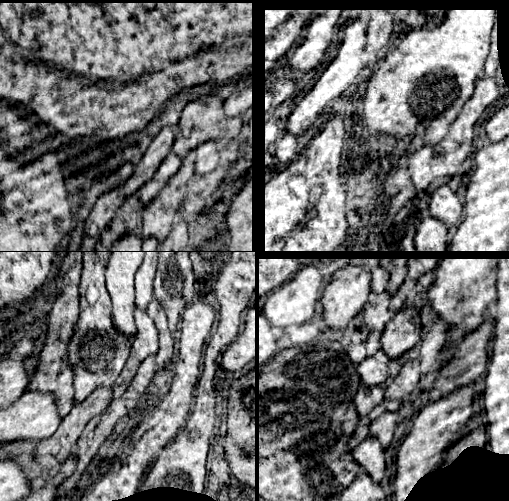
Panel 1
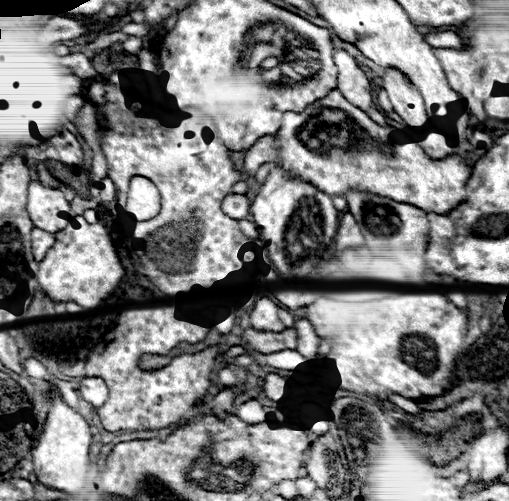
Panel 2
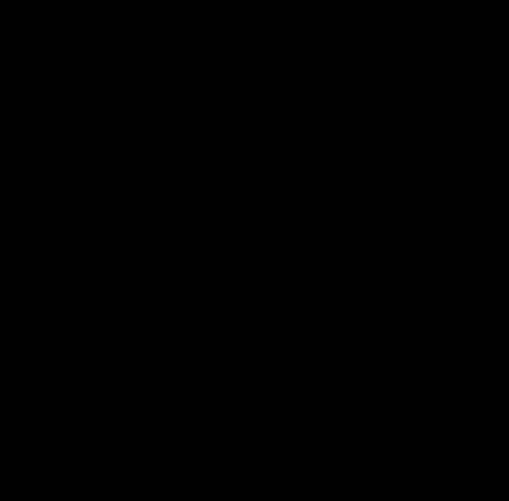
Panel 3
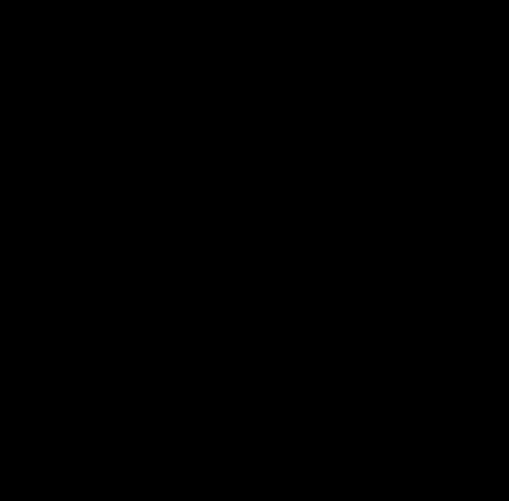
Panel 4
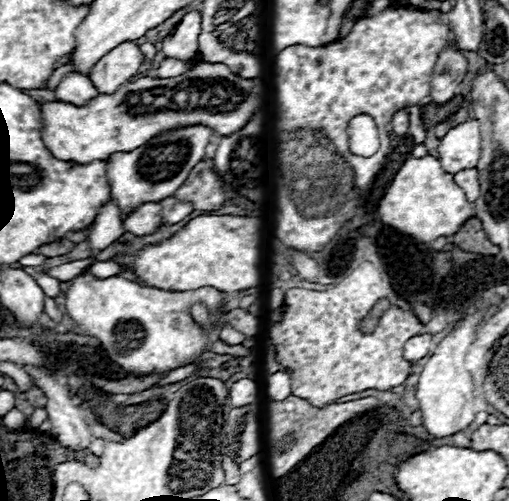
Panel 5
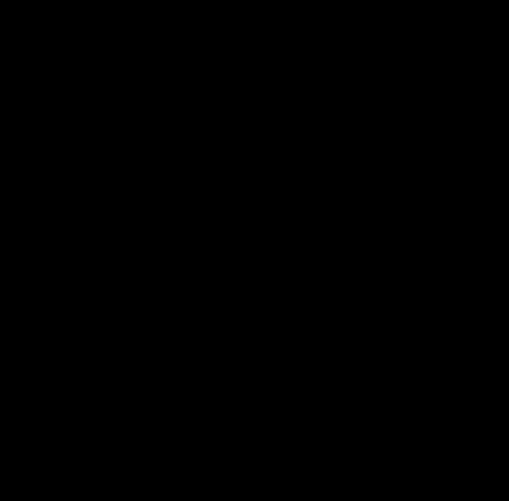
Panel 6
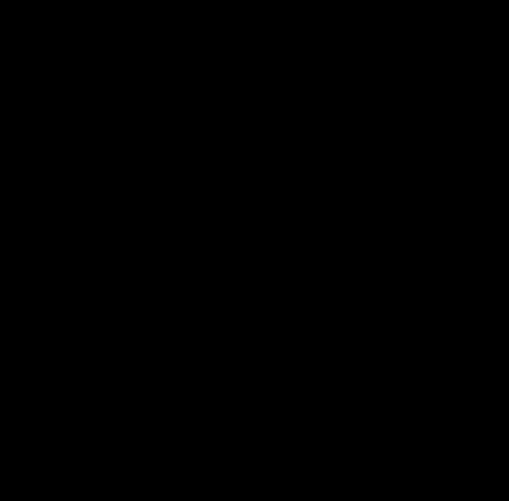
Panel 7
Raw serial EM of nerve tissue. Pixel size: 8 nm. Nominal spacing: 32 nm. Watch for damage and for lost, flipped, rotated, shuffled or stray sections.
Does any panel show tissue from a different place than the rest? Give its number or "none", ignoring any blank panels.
1

